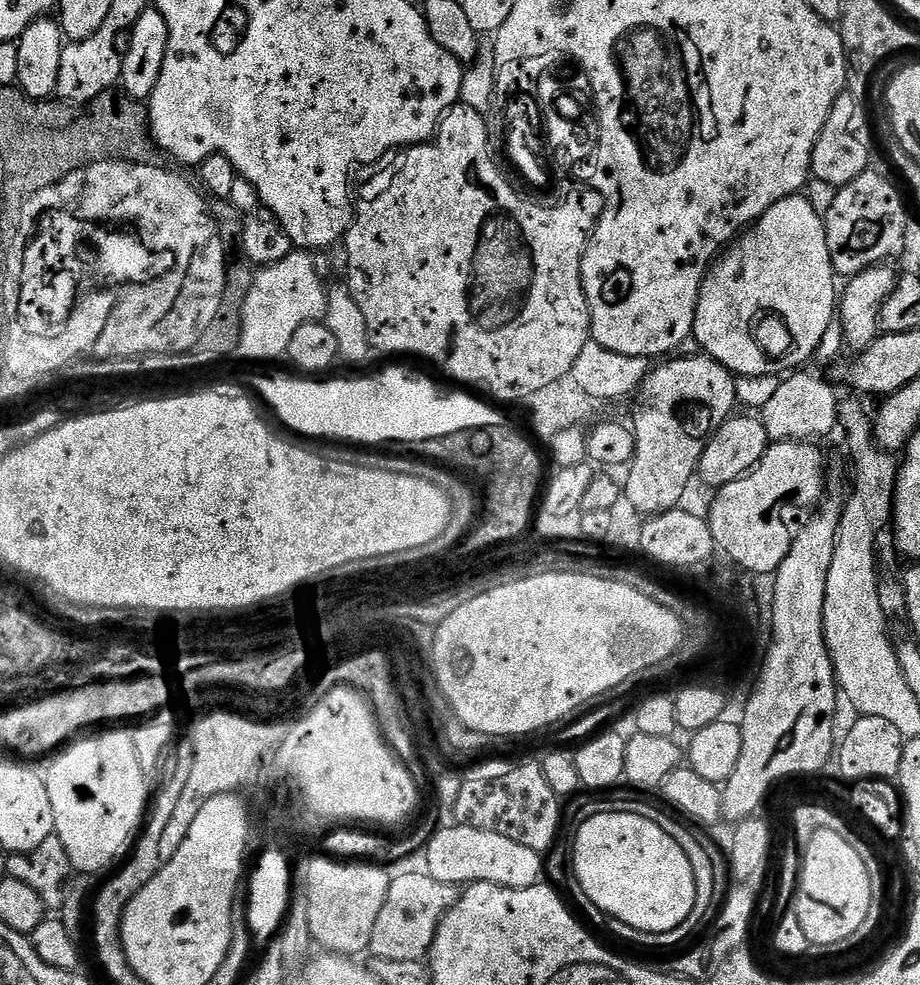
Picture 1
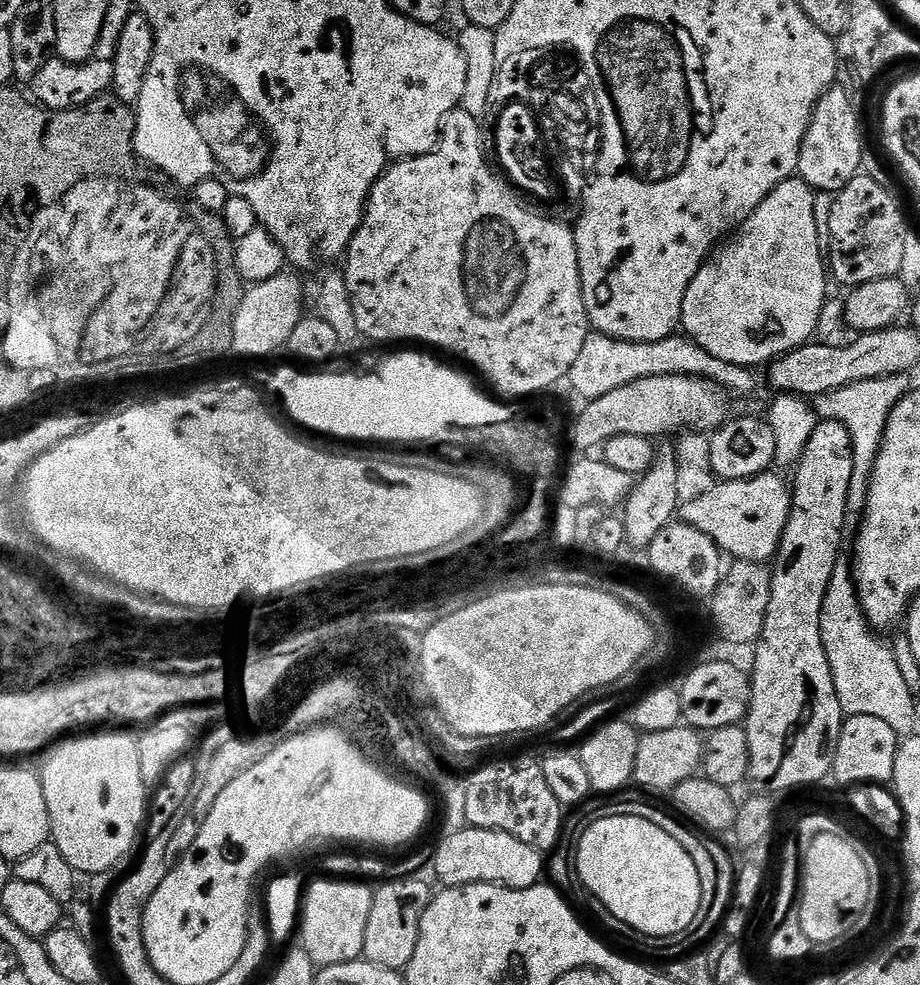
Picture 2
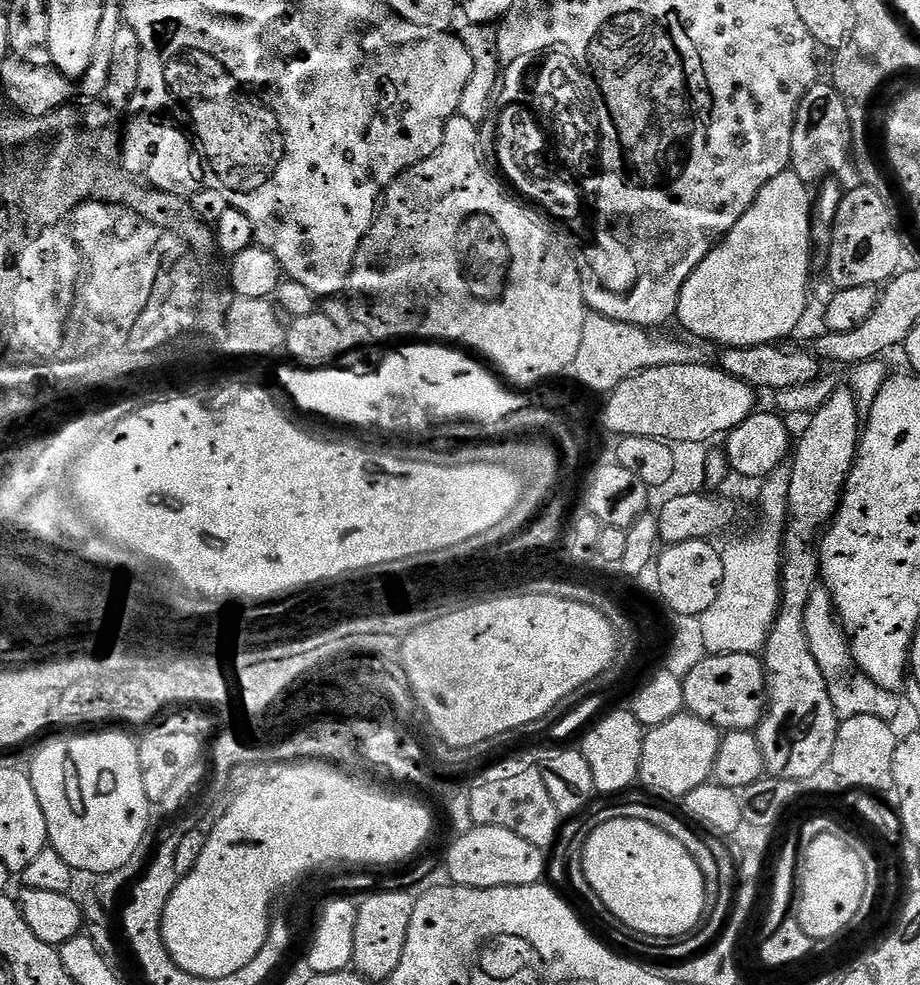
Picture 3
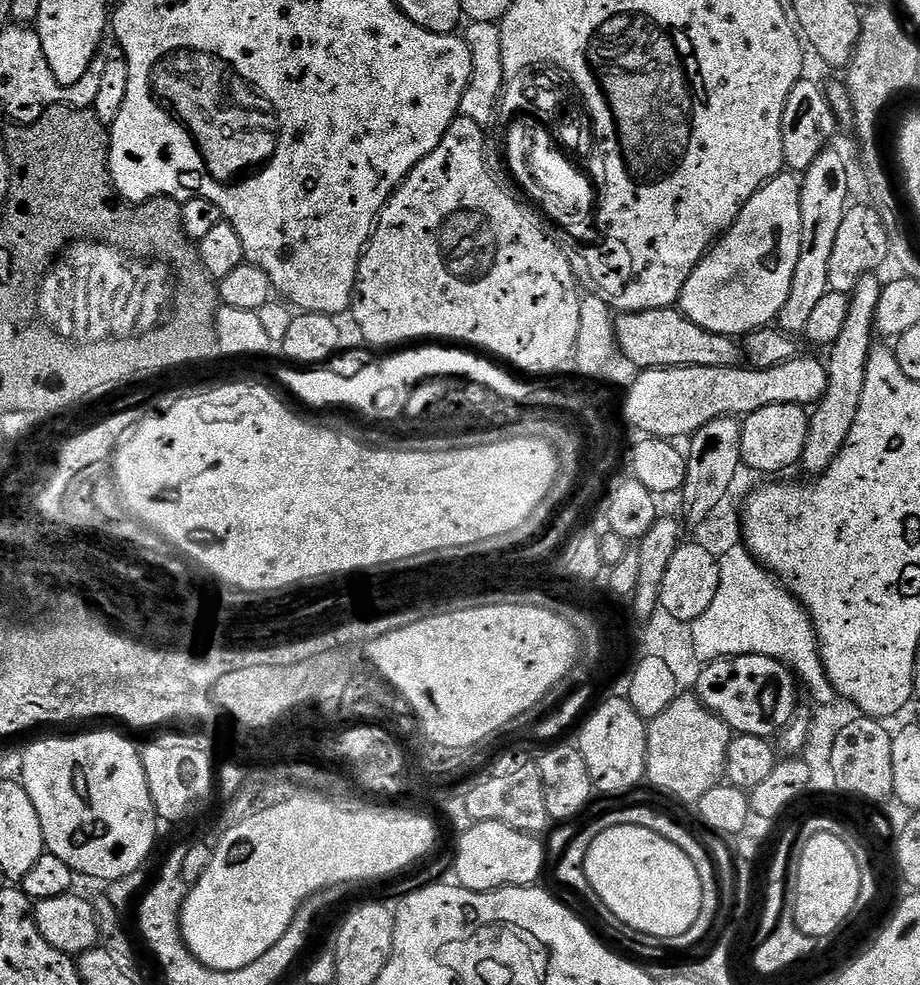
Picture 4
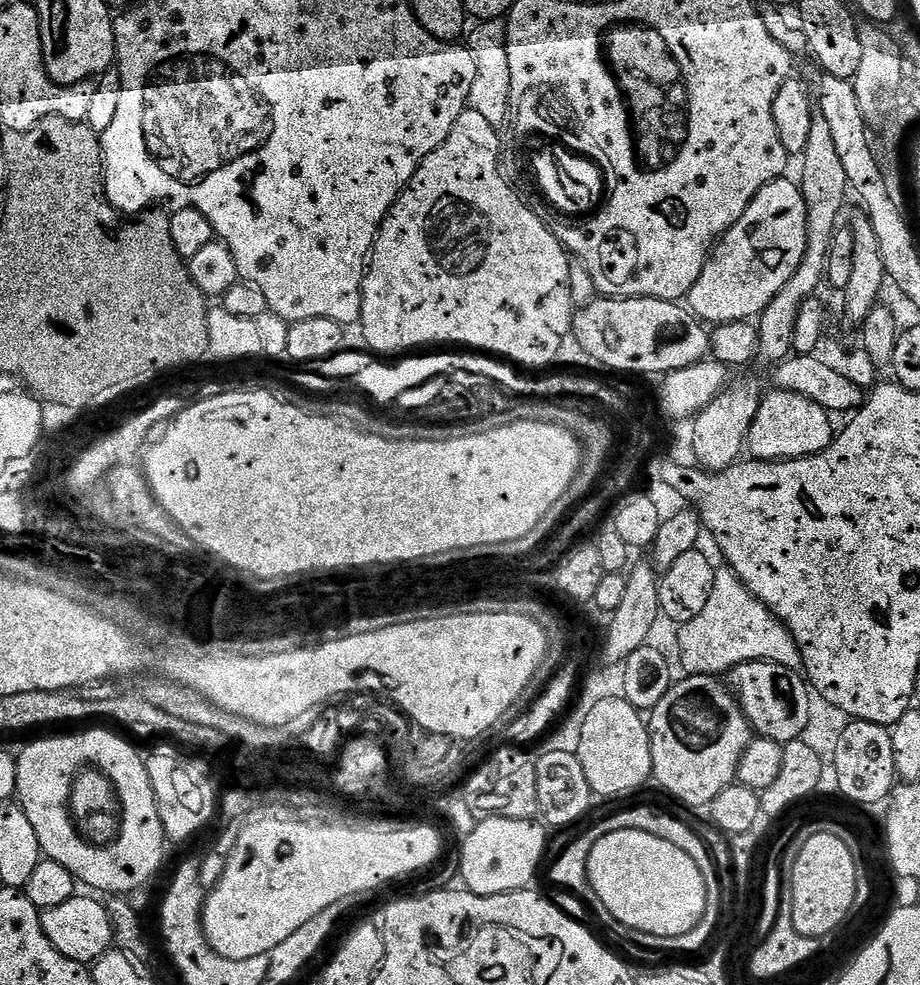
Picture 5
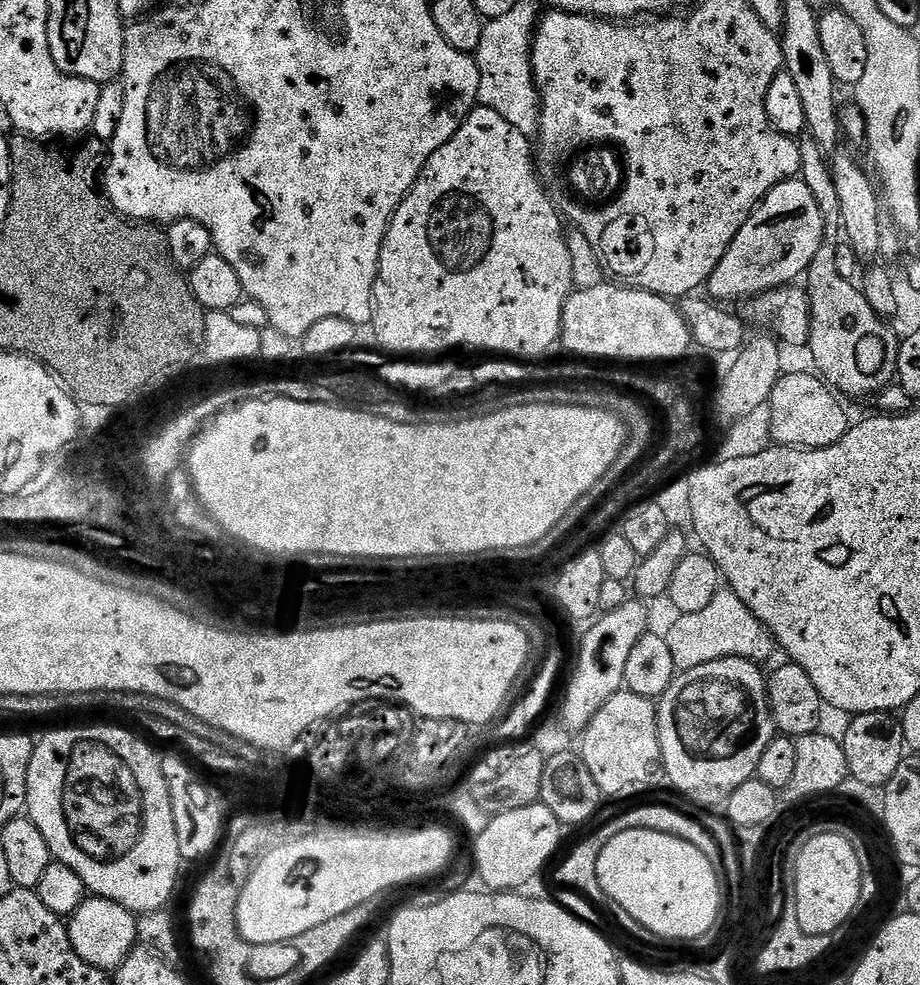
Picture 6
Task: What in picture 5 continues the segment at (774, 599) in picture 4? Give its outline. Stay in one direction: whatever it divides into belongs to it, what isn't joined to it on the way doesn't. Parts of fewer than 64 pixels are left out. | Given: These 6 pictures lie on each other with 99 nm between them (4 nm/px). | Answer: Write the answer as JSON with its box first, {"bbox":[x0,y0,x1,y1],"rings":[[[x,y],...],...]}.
{"bbox":[679,566,800,676],"rings":[[[727,566],[716,568],[714,590],[698,618],[679,625],[681,669],[690,676],[715,676],[739,664],[765,660],[778,666],[799,669],[800,648],[790,630],[735,576]]]}

